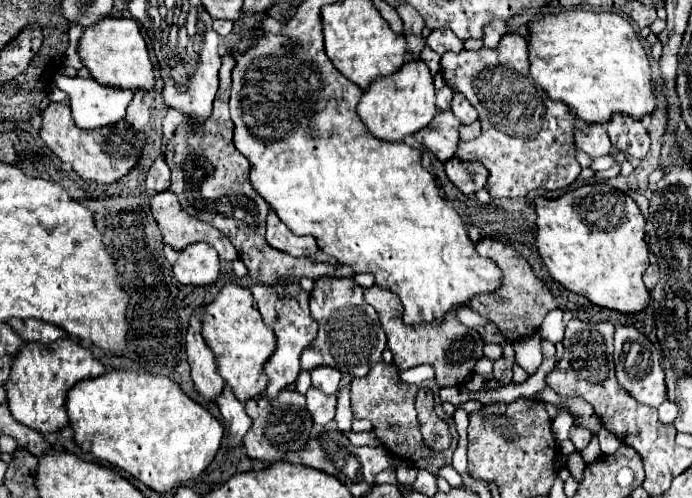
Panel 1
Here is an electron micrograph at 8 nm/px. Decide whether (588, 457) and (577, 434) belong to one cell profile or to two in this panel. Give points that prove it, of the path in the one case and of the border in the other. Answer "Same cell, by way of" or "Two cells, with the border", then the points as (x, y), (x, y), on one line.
Two cells, with the border (581, 453), (581, 451), (583, 451), (592, 440), (592, 430)

